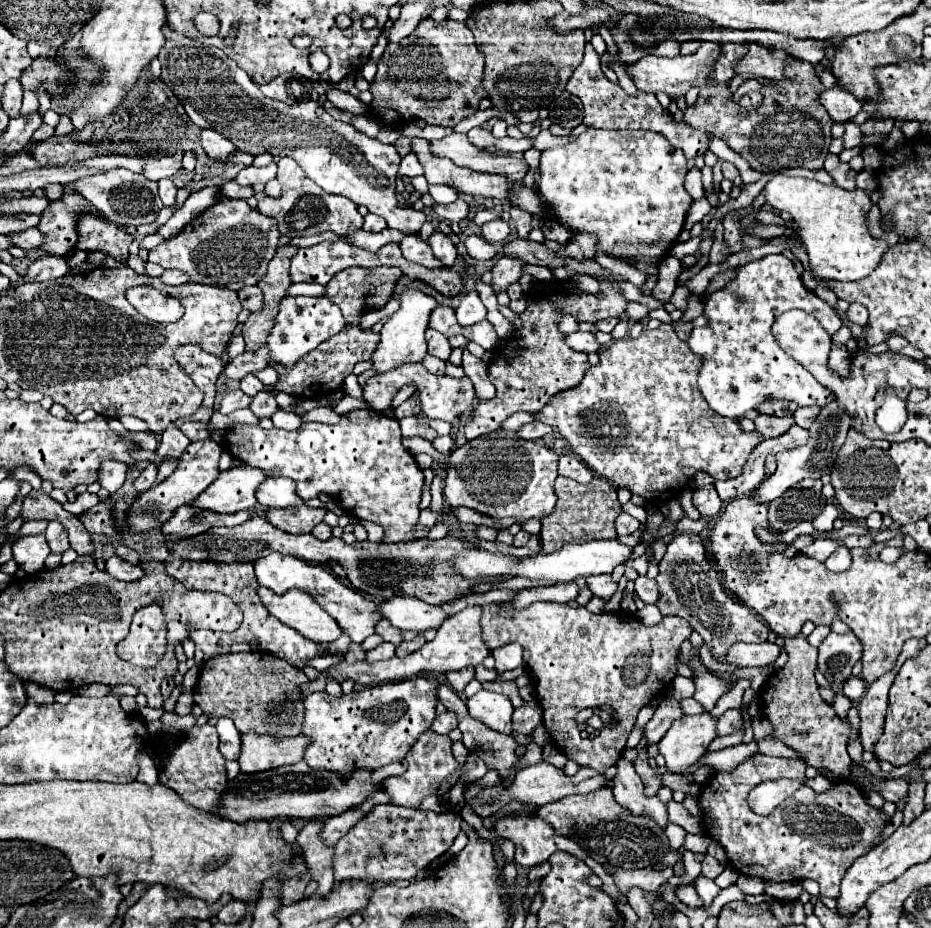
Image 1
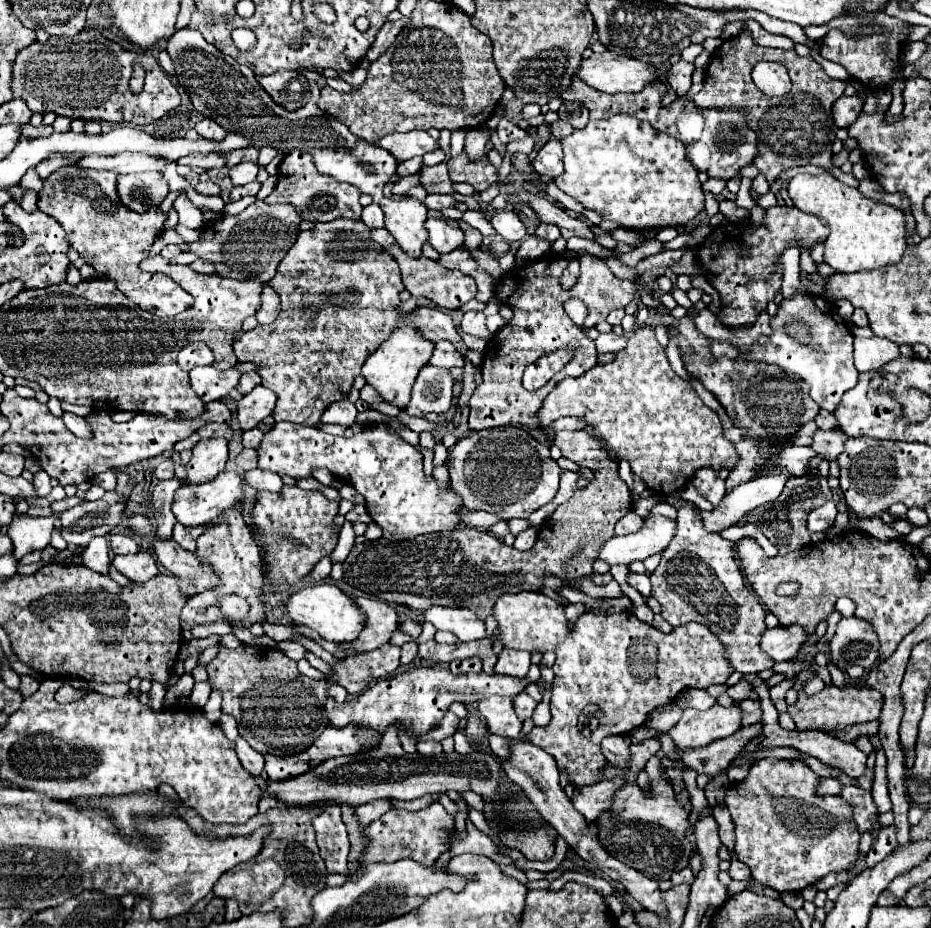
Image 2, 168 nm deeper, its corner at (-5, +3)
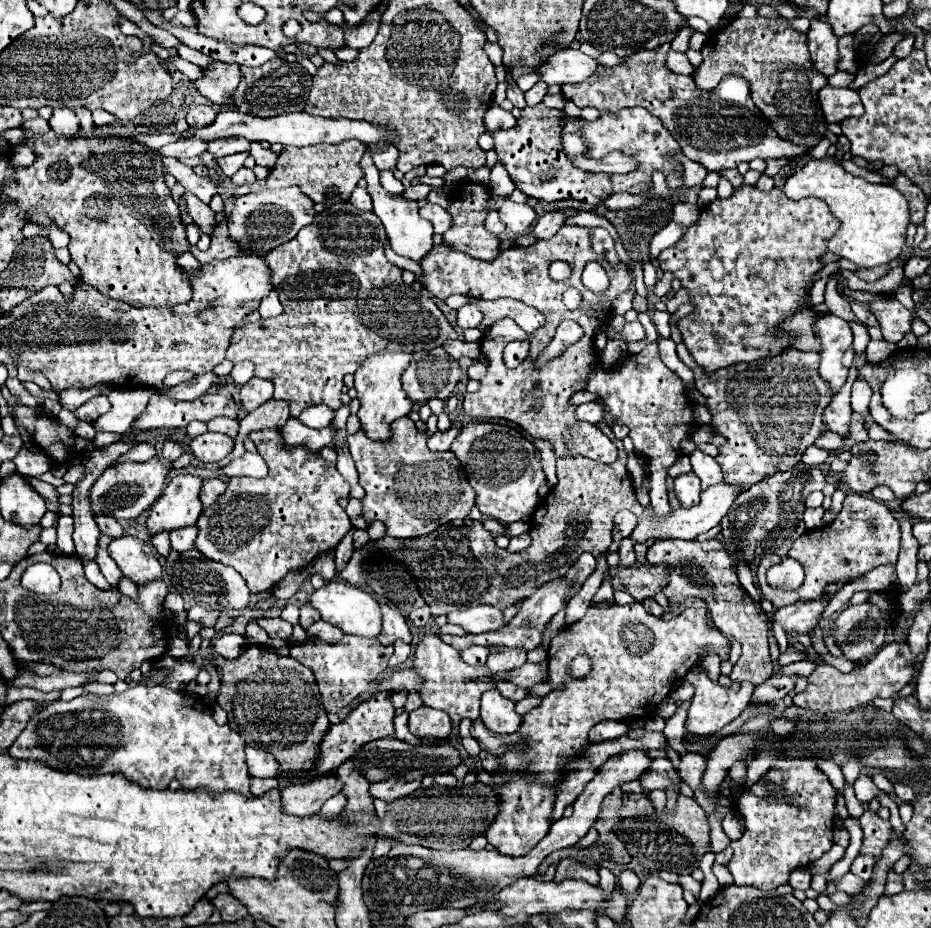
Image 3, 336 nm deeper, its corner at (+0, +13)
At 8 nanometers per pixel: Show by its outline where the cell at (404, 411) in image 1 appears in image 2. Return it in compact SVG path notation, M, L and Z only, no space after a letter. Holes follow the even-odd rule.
M425 366L415 380L411 402L407 404L405 412L409 416L447 412L451 408L451 386L453 386L453 378L447 370Z

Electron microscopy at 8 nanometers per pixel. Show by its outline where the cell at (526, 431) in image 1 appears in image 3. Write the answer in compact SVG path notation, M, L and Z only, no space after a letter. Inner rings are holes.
M588 402L580 404L576 408L576 416L582 421L587 422L602 422L604 420L604 406L598 404L598 402Z

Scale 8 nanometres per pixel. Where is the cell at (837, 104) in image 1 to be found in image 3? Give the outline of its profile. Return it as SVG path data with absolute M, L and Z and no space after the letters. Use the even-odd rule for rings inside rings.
M824 86L818 92L818 102L824 114L824 120L830 122L842 122L844 118L850 116L862 116L864 106L860 102L858 92L850 90L850 88L832 88L832 86Z

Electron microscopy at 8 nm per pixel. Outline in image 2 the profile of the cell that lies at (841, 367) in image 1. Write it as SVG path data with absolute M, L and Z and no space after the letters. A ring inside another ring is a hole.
M799 292L793 298L785 298L777 314L771 316L771 336L759 336L749 352L739 352L731 342L717 342L709 340L709 350L713 360L729 358L729 360L743 360L743 362L765 362L775 364L781 370L799 376L803 382L809 384L811 398L823 408L833 412L835 406L841 402L841 396L853 388L858 382L859 372L855 370L853 357L853 334L847 326L847 322L839 316L837 308L825 300L823 296L813 296L807 292ZM791 318L799 318L807 322L813 330L812 344L797 344L793 338L789 338L781 326L789 322Z

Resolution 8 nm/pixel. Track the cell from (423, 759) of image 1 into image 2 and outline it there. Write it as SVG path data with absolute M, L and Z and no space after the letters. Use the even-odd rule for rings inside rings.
M423 740L423 742L417 742L417 752L423 756L439 756L439 754L443 754L443 748L439 742Z

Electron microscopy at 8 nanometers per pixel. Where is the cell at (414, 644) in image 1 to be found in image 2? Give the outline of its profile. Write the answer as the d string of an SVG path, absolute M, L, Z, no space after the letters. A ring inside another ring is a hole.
M411 640L401 646L401 664L411 664L417 656L417 642Z

